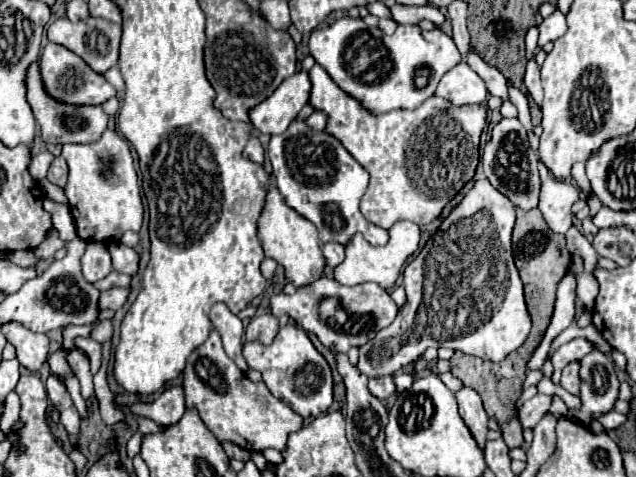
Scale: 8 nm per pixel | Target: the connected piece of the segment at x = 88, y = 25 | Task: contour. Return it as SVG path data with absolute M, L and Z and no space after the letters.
M61 17L57 21L53 21L47 29L47 37L51 43L63 45L69 51L77 53L93 71L97 73L105 73L109 67L117 65L119 59L119 39L121 39L121 25L105 21L105 19L97 19L97 17L87 17L83 21L71 23L67 17Z

